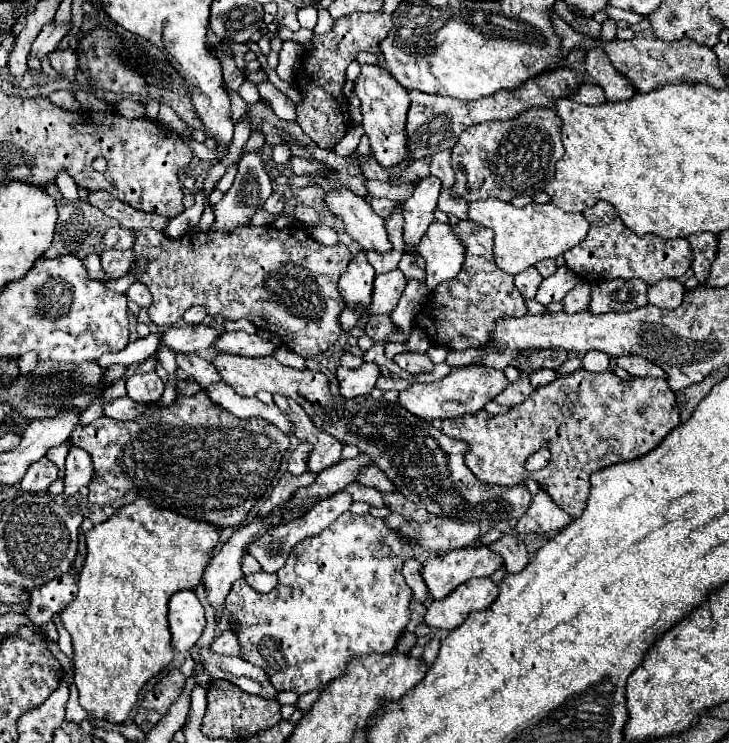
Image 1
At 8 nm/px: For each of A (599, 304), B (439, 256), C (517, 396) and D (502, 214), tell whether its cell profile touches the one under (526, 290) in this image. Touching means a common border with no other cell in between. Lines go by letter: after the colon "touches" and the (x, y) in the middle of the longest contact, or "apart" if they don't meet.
A: apart
B: apart
C: apart
D: touches (524, 269)

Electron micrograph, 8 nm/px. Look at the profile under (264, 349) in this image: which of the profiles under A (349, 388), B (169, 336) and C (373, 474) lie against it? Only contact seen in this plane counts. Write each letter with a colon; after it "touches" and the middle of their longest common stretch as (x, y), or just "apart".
A: apart
B: touches (218, 339)
C: apart

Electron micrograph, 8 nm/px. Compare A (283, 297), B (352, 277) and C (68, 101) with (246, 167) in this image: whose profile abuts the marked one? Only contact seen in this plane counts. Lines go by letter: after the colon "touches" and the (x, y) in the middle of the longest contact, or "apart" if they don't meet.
A: touches (229, 232)
B: apart
C: apart

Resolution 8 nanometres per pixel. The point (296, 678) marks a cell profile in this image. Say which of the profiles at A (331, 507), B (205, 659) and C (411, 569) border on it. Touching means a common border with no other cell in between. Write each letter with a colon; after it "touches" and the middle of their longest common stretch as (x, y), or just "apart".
A: touches (310, 537)
B: touches (262, 670)
C: touches (404, 577)

